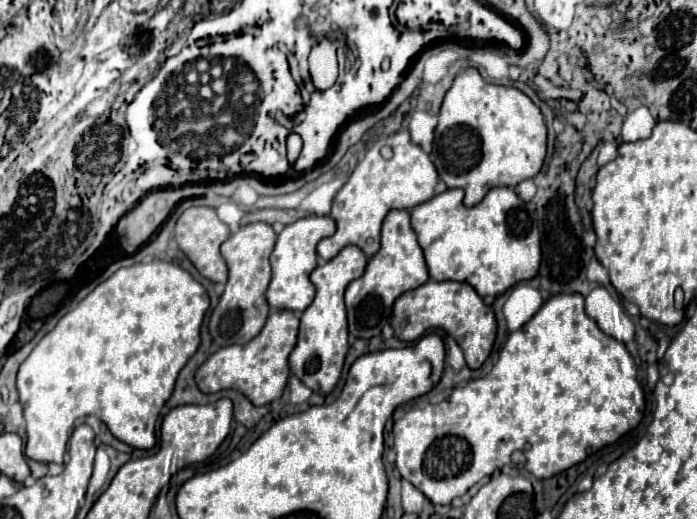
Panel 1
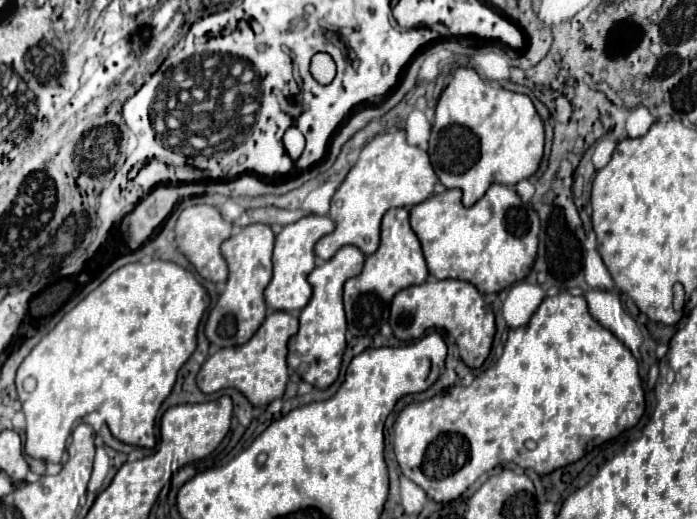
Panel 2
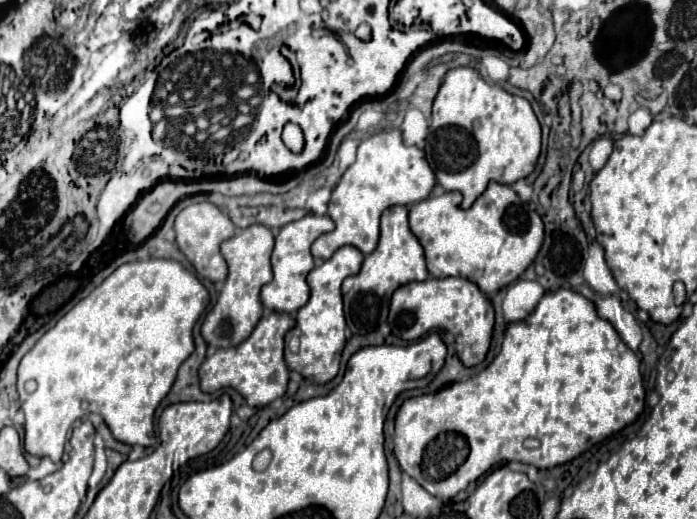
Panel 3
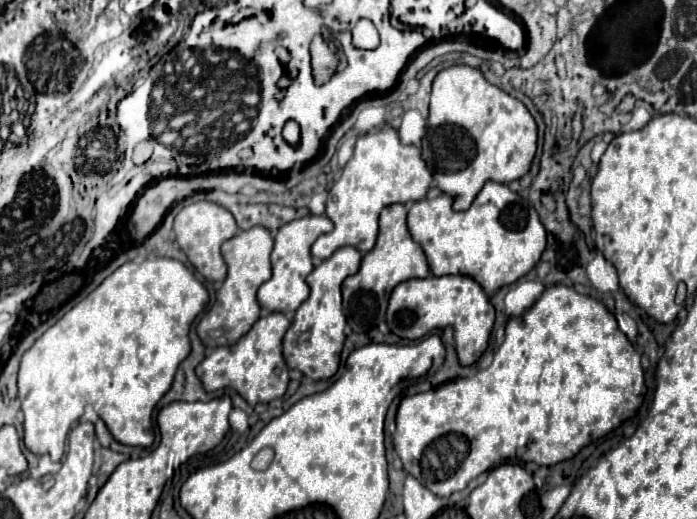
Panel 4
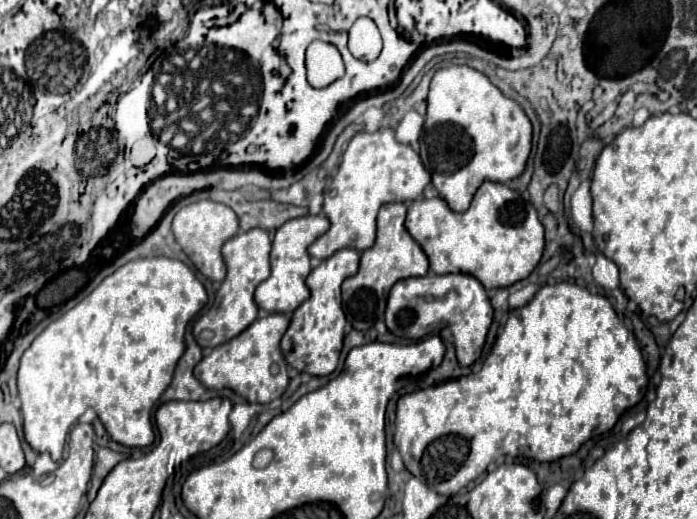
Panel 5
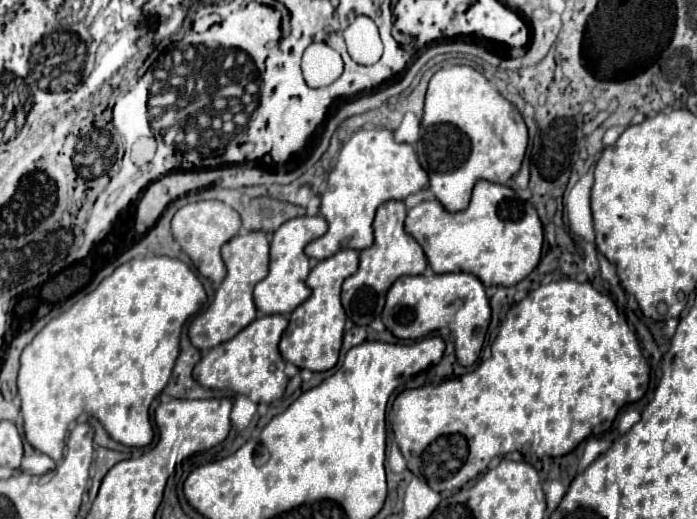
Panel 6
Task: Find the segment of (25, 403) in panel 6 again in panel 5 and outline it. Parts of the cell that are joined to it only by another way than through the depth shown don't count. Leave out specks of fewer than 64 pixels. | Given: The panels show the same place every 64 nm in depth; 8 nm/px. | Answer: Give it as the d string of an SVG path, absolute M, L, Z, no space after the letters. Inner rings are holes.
M156 256L156 258L140 258L140 260L130 260L128 264L120 266L114 274L110 274L108 278L102 280L102 284L88 294L82 302L78 302L72 310L68 310L64 316L60 316L58 320L54 320L52 324L48 324L32 342L32 346L22 354L20 360L20 370L18 370L18 396L22 400L22 418L24 418L24 438L26 442L32 446L32 450L36 452L48 452L52 456L52 460L60 460L62 452L64 452L64 444L66 444L66 436L70 426L86 412L86 406L94 408L100 422L104 424L106 432L112 436L112 440L124 444L128 447L142 448L150 446L154 442L154 430L152 430L152 422L150 422L150 410L156 404L156 400L160 398L160 394L168 388L172 376L174 376L174 368L176 362L180 360L180 356L184 354L184 330L186 324L200 312L200 308L204 308L206 304L206 290L200 284L200 280L196 278L196 274L180 260L174 258L164 258L164 256Z

